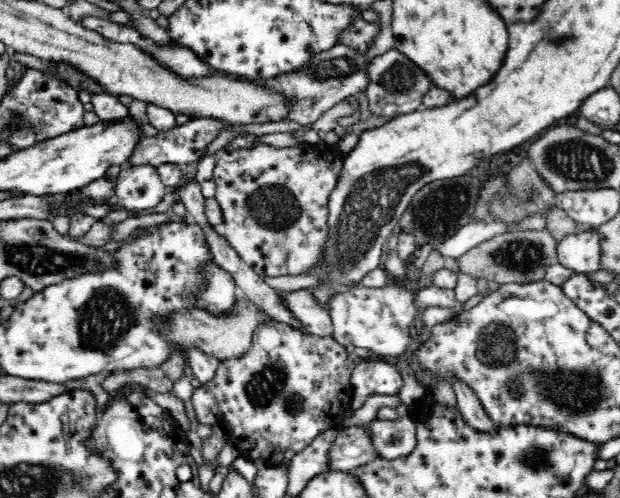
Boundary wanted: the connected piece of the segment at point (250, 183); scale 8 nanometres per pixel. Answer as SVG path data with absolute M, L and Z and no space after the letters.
M259 143L249 150L233 150L217 155L212 180L217 186L214 198L223 210L220 231L242 261L259 276L306 274L321 260L329 236L329 196L339 182L345 156L337 145L325 143L286 148Z

